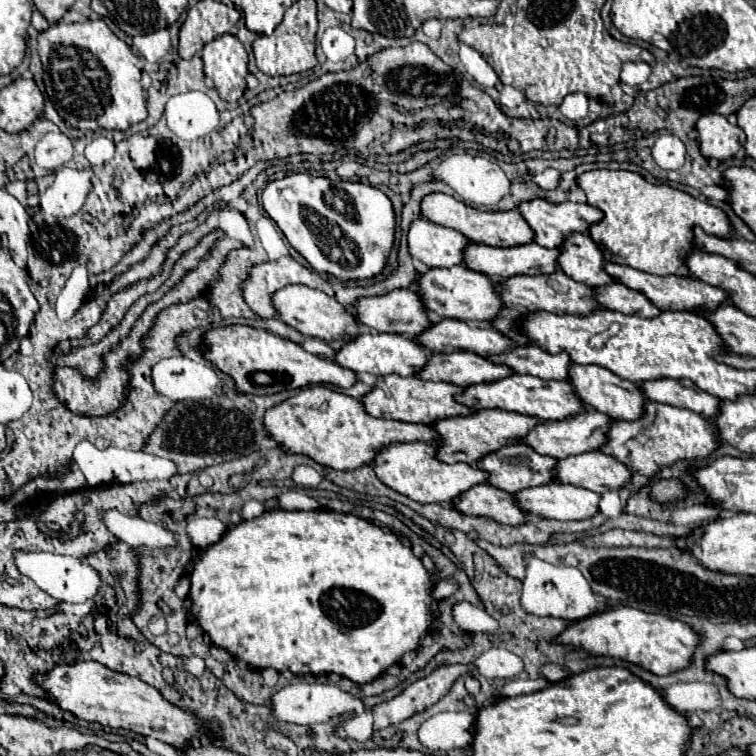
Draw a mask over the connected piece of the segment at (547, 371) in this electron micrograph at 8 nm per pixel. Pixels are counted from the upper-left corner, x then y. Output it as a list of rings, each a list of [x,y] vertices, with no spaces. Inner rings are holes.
[[[540,346],[512,348],[512,350],[506,350],[504,354],[492,354],[486,358],[496,364],[506,364],[516,374],[532,374],[548,380],[566,380],[568,366],[570,366],[570,358],[566,352],[548,354]]]

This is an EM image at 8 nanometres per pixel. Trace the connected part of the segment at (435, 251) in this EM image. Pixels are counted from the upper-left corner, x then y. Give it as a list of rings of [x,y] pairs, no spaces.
[[[416,218],[408,230],[408,252],[430,268],[462,264],[462,248],[470,240],[460,232]]]

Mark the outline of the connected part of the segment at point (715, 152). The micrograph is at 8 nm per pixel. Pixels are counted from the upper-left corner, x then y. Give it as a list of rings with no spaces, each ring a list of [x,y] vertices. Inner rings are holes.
[[[704,114],[696,122],[700,152],[706,158],[726,160],[734,156],[746,140],[744,130],[738,124],[730,124],[722,114]]]

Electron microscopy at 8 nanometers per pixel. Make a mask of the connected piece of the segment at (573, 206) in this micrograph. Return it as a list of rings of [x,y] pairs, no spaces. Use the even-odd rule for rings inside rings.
[[[534,198],[534,200],[524,200],[518,204],[518,212],[522,214],[522,218],[528,222],[528,226],[534,232],[534,242],[546,248],[558,248],[562,244],[562,240],[570,234],[586,234],[588,226],[602,220],[602,212],[598,208],[592,208],[588,204],[576,204],[576,202],[550,202],[546,198]]]

